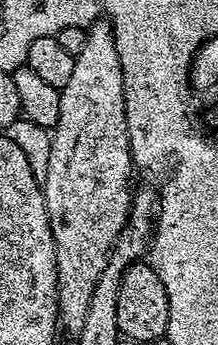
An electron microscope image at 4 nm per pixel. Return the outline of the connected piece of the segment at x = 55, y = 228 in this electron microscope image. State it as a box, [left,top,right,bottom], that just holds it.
[42,18,134,329]

